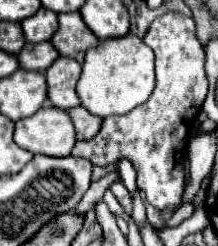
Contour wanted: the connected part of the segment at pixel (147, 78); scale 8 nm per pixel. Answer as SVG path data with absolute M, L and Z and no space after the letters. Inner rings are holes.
M125 35L119 39L105 39L99 41L97 47L89 49L85 53L85 63L81 71L81 79L77 83L77 95L81 97L81 105L91 111L93 115L99 117L109 117L109 115L125 115L137 105L145 103L155 87L155 73L153 73L153 51L143 43L141 37L137 35Z

